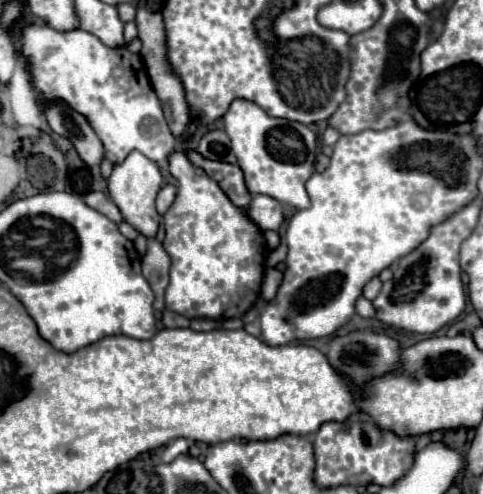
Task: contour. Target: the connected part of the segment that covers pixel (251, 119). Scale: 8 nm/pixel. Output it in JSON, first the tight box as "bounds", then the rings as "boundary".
{"bounds":[222,99,316,209],"boundary":[[[234,99],[228,107],[228,111],[222,117],[224,121],[224,131],[228,133],[230,141],[232,141],[232,153],[238,159],[240,169],[244,171],[244,179],[248,185],[250,193],[264,193],[268,197],[274,197],[276,201],[296,207],[296,209],[304,209],[308,207],[310,199],[306,195],[304,183],[308,181],[308,177],[314,171],[314,157],[316,157],[316,133],[296,121],[288,121],[288,119],[270,119],[270,115],[266,115],[264,109],[260,109],[256,103],[246,101],[246,99]]]}

